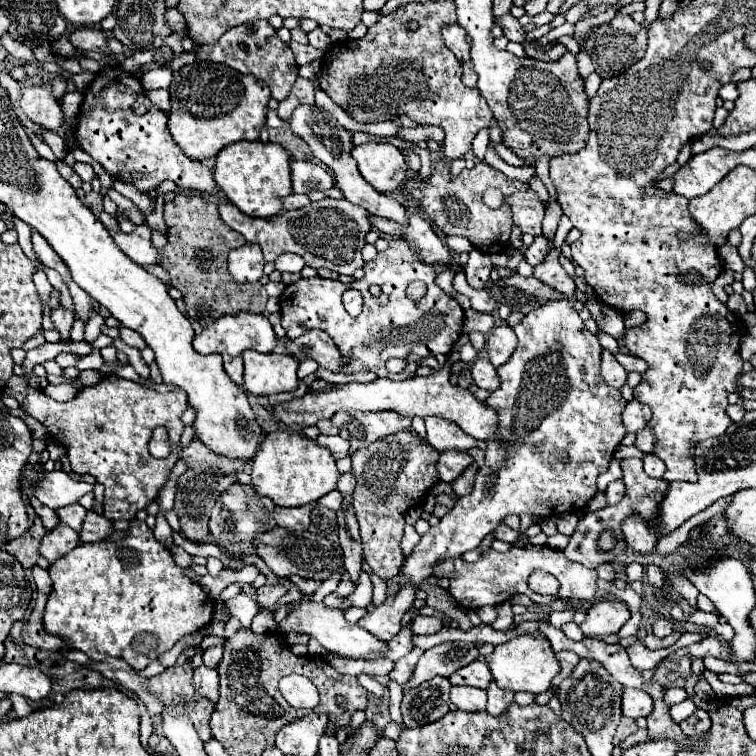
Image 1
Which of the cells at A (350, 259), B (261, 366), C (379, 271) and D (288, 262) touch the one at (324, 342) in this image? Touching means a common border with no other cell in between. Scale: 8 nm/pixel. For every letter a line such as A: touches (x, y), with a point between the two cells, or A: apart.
A: apart
B: touches (292, 357)
C: touches (328, 336)
D: apart

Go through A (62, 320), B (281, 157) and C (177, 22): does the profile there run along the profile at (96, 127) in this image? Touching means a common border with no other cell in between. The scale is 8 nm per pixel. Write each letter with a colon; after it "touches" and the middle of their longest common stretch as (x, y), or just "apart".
A: apart
B: touches (214, 179)
C: apart

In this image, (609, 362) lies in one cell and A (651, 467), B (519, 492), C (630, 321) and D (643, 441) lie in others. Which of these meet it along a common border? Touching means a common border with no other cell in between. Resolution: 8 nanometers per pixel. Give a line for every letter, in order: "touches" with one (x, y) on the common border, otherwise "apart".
A: apart
B: touches (602, 375)
C: apart
D: apart

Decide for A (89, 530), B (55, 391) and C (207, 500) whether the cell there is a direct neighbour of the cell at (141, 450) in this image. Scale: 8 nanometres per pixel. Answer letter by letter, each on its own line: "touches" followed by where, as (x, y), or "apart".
A: touches (107, 518)
B: touches (57, 400)
C: touches (177, 452)

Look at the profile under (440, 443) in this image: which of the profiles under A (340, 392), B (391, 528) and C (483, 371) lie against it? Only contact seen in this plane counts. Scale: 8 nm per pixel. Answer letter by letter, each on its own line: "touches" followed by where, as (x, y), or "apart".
A: touches (453, 423)
B: touches (433, 448)
C: apart

